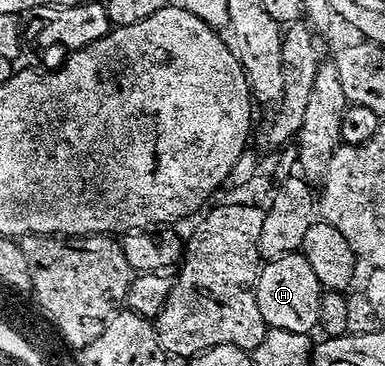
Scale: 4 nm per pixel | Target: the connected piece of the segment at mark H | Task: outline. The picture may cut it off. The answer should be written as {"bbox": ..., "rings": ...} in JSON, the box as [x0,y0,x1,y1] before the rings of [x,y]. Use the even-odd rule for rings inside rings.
{"bbox":[256,253,321,335],"rings":[[[303,253],[269,259],[256,276],[258,313],[262,313],[269,328],[285,330],[287,333],[308,335],[312,330],[317,330],[321,294],[318,277],[314,277],[314,269],[310,269],[310,261]]]}

